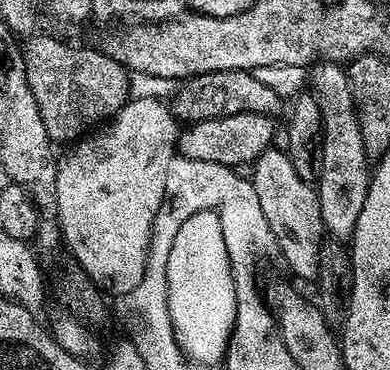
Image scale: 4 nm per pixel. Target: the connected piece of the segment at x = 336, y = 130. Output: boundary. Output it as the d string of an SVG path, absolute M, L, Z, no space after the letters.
M335 61L316 62L309 73L309 85L313 87L311 89L322 115L322 175L316 191L324 230L332 238L347 241L355 231L357 218L365 205L371 172L370 164L367 165L369 156L361 138L360 121L356 117L355 98L352 96L346 68Z

